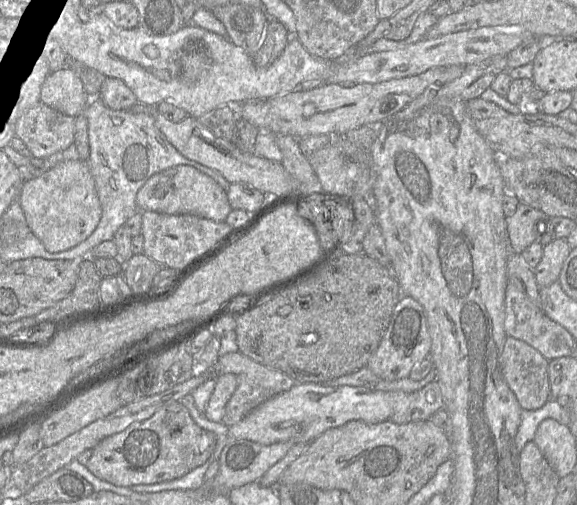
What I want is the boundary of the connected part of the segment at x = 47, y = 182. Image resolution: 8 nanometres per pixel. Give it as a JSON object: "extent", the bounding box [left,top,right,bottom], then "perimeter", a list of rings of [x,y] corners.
{"extent":[19,159,102,253],"perimeter":[[[82,159],[59,162],[39,177],[25,181],[19,203],[29,228],[51,253],[68,250],[87,239],[102,214],[94,178]]]}

